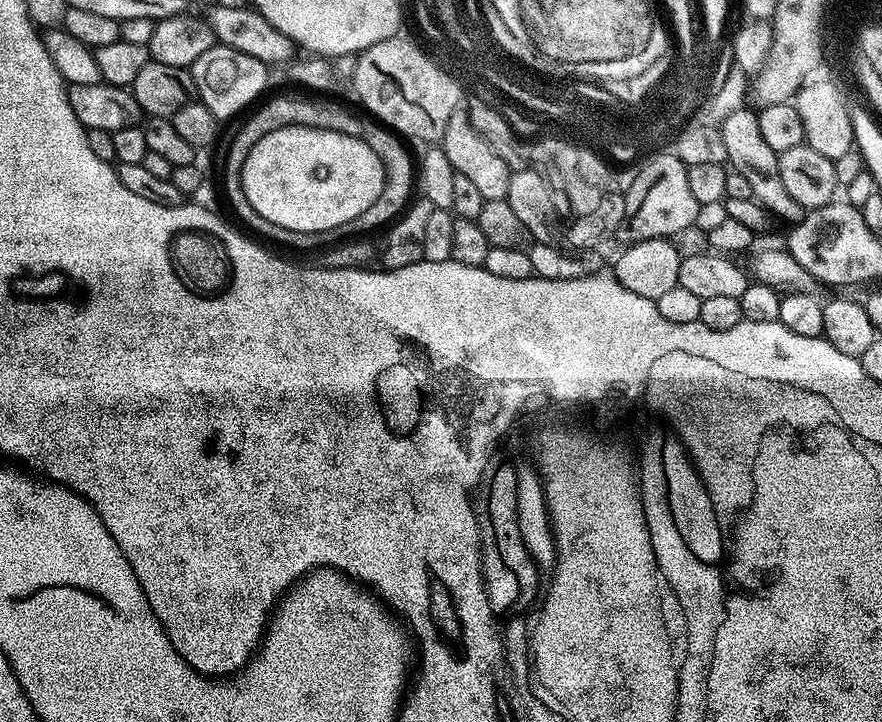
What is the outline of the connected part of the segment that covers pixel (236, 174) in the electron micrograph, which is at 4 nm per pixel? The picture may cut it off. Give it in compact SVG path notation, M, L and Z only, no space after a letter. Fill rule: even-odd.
M249 115L243 121L243 124L237 130L236 137L229 142L228 153L224 156L224 192L228 195L228 200L232 203L233 210L253 228L251 231L257 237L265 236L265 238L260 237L265 241L277 240L278 243L289 244L292 248L317 247L316 249L319 249L321 246L331 246L345 238L351 237L353 234L368 234L371 228L382 227L381 229L383 229L385 226L391 225L413 199L414 162L406 162L406 158L402 154L398 154L396 162L392 162L392 164L390 164L390 160L382 162L384 167L384 189L378 198L378 202L374 202L374 206L370 206L370 210L366 210L366 214L358 214L358 218L354 218L334 230L326 230L325 232L295 232L294 230L286 230L286 226L278 226L274 222L266 222L266 218L262 218L258 214L258 210L254 210L254 206L250 206L250 202L246 198L246 190L242 186L242 166L246 162L244 152L250 154L250 150L254 150L254 146L258 146L259 142L256 138L256 120L252 119ZM319 244L324 245L319 246Z

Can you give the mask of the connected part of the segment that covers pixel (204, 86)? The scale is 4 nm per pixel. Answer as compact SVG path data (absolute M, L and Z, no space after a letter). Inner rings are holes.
M217 42L192 63L190 71L195 95L199 103L205 104L210 114L216 116L217 121L224 122L238 115L247 104L255 105L265 95L263 92L270 88L268 67L242 50Z

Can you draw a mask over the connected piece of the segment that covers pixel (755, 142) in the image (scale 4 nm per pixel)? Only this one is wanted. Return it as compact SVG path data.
M748 108L743 109L733 110L718 124L722 143L726 146L727 163L731 171L742 174L742 178L750 182L753 200L758 201L767 212L772 213L777 221L789 220L789 225L795 226L804 219L806 210L801 204L794 202L786 186L782 186L779 155L774 150L770 150L770 146L766 146L765 140L762 139L762 132L758 130L756 121L756 112Z

